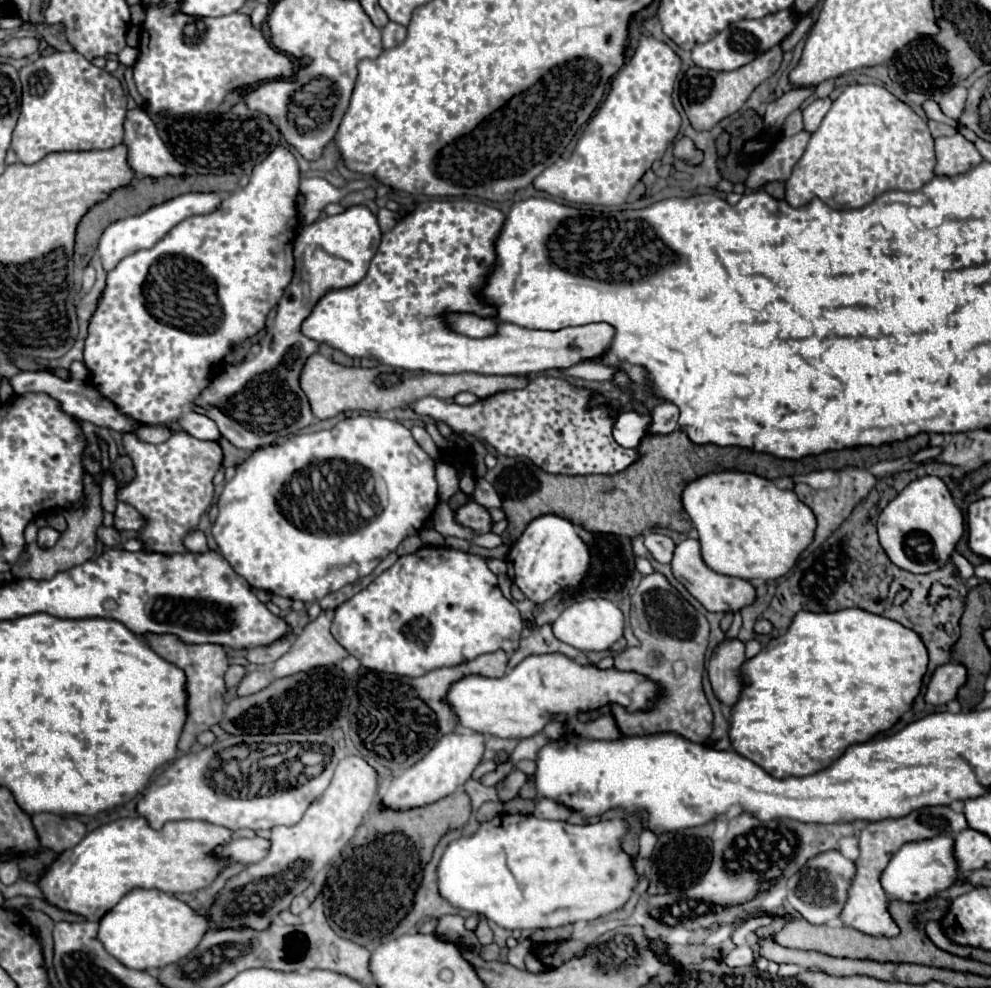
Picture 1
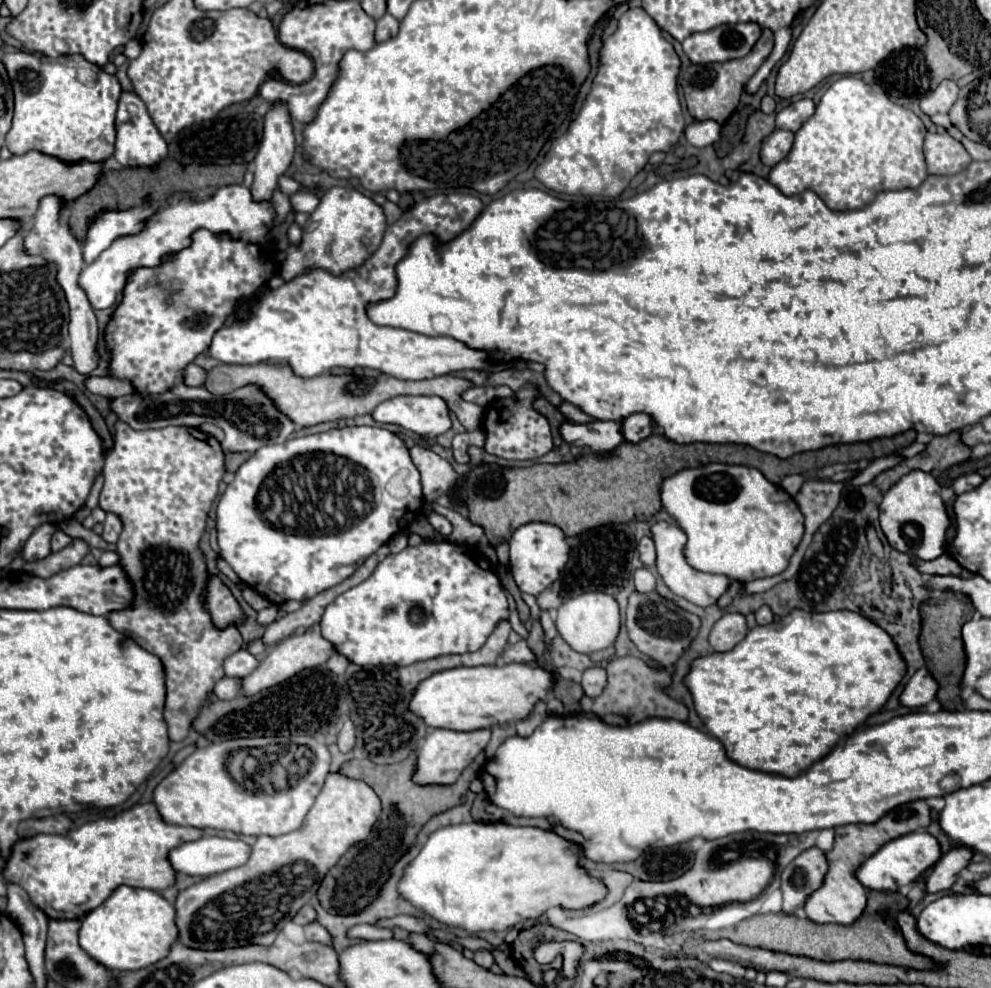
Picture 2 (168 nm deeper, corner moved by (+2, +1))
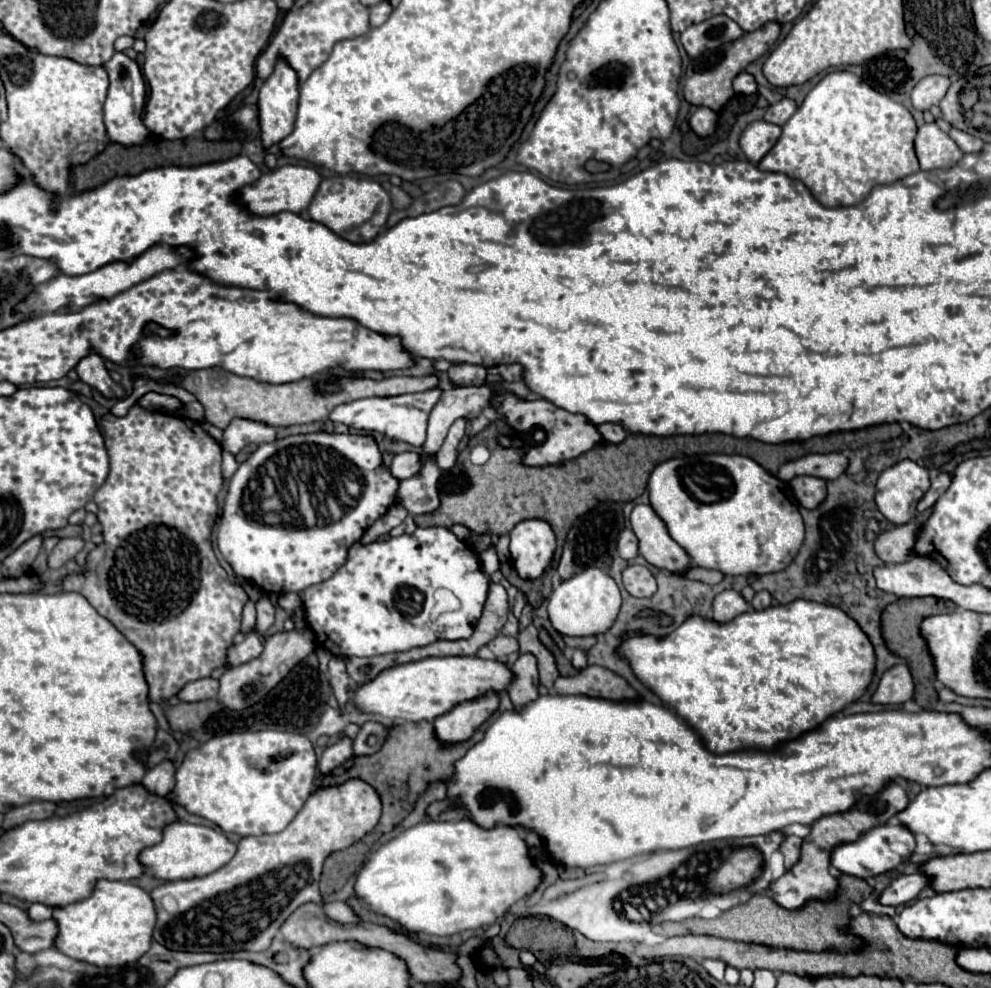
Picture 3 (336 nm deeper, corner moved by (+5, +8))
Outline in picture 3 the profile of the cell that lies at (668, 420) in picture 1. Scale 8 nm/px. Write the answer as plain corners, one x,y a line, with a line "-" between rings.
615,423
597,425
597,431
603,437
603,441
607,441
607,443
621,443
625,439
625,431
621,429
621,425
615,425

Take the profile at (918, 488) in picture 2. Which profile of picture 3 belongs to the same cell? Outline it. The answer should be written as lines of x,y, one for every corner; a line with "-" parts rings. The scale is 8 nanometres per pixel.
905,459
879,475
875,485
875,503
893,525
901,525
907,523
907,507
915,507
927,489
927,469

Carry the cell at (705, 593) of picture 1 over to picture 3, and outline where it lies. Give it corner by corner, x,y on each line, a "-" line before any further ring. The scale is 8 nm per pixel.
635,505
631,511
631,529
639,539
639,555
647,559
647,563
659,567
659,569
667,569
671,573
683,573
691,561
689,555
669,537
665,523
657,517
657,513
649,507
649,505

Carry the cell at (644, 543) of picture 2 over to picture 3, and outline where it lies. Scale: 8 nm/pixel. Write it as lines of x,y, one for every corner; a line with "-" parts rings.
623,529
617,541
617,553
619,557
623,557
625,561
635,559
637,557
637,537
633,535
631,529

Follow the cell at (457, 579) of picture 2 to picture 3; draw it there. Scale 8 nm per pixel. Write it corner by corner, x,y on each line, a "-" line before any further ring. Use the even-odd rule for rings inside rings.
417,527
411,535
391,537
387,541
375,543
353,543
347,553
347,561
337,569
337,573
317,585
303,591
303,611
309,629
315,635
317,647
327,649
335,657
371,657
383,653
407,651
413,647
429,645
437,639
467,639
477,619
481,617
483,603
487,599
489,577
481,571
477,555
459,541
447,527
-
445,587
457,595
461,601
459,611
443,613
437,621
431,621
431,609
435,607
435,589

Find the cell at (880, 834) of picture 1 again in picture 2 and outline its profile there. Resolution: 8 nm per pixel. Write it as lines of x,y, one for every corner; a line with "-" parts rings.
916,800
904,806
898,806
890,810
884,818
880,818
874,824
848,824
848,826
838,826
836,828
836,842
830,852
826,852
830,870
826,874
826,880
820,890
816,890
808,900
806,900
806,914
812,922
822,922
822,924
852,924
860,914
864,914
866,904
868,904
868,890
860,884
856,878
856,866
876,854
884,842
890,842
892,838
900,838
904,834
916,832
916,830
926,830
932,822
930,816
930,806
924,800

